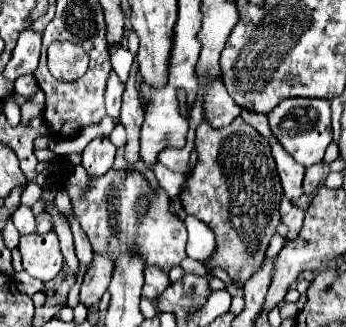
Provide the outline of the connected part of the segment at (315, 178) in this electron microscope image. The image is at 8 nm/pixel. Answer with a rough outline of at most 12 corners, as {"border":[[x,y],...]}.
{"border":[[324,166],[306,168],[304,194],[318,190],[324,178]]}

